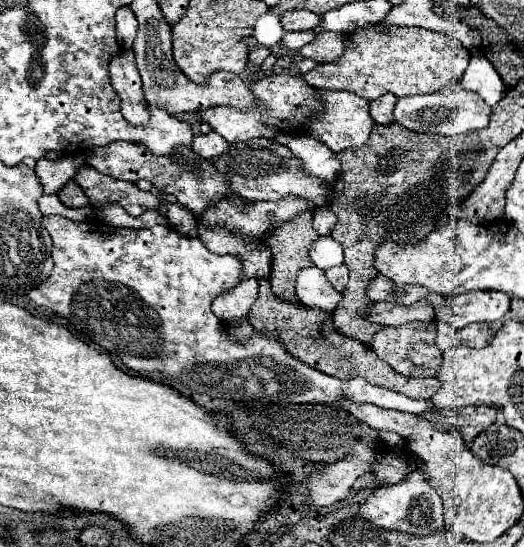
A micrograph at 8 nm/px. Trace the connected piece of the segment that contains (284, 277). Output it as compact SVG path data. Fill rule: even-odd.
M305 210L305 212L301 212L301 216L297 214L293 220L283 222L267 238L267 244L271 246L271 252L273 252L273 264L271 264L271 276L269 276L271 290L273 290L275 296L281 296L283 300L291 300L295 304L299 304L299 300L295 296L295 276L301 268L313 264L309 260L309 248L311 248L313 240L319 238L319 234L311 226L311 218L313 218L313 210Z

